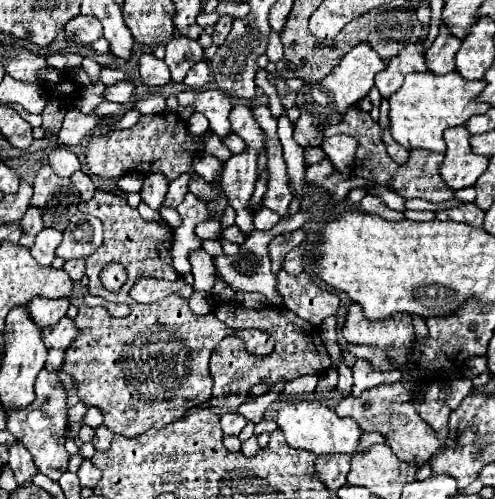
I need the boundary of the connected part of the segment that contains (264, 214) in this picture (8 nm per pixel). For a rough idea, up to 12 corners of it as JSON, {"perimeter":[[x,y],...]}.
{"perimeter":[[262,207],[254,215],[258,231],[268,231],[280,217]]}

